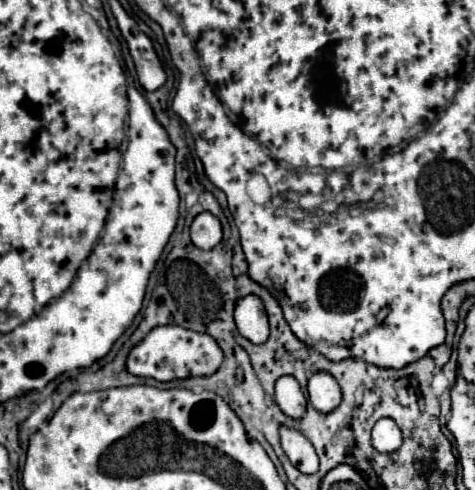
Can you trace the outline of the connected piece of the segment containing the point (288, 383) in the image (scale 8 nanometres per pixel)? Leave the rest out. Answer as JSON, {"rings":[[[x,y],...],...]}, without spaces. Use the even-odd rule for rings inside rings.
{"rings":[[[282,375],[276,381],[276,393],[274,399],[278,403],[278,407],[288,415],[288,417],[302,417],[302,413],[306,411],[306,397],[298,385],[298,381],[292,375]]]}

